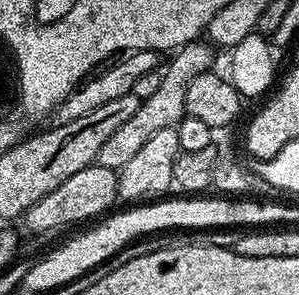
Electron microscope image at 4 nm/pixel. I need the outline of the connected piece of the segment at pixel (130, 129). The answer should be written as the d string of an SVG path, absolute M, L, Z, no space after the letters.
M200 39L191 41L188 45L182 45L175 50L169 56L172 57L169 61L167 58L166 64L160 73L158 92L150 95L148 101L141 101L138 111L134 111L134 115L130 115L130 119L126 119L126 123L122 123L122 127L118 127L118 131L114 131L114 135L110 135L110 139L106 139L106 143L102 143L102 151L98 151L95 164L104 169L119 171L122 167L126 167L126 163L130 163L130 158L158 131L162 131L165 127L175 129L180 124L180 120L186 115L184 100L190 83L213 68L212 53L214 54L213 46Z

